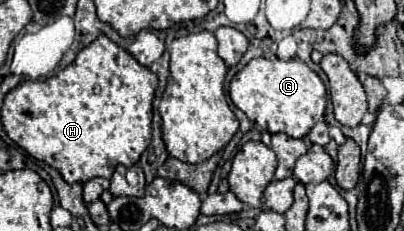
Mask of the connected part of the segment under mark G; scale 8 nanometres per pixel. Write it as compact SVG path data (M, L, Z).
M253 58L233 76L229 84L229 96L251 122L263 126L271 134L283 132L289 138L307 136L315 122L323 120L327 104L325 84L299 58L291 58L287 62L279 58Z

